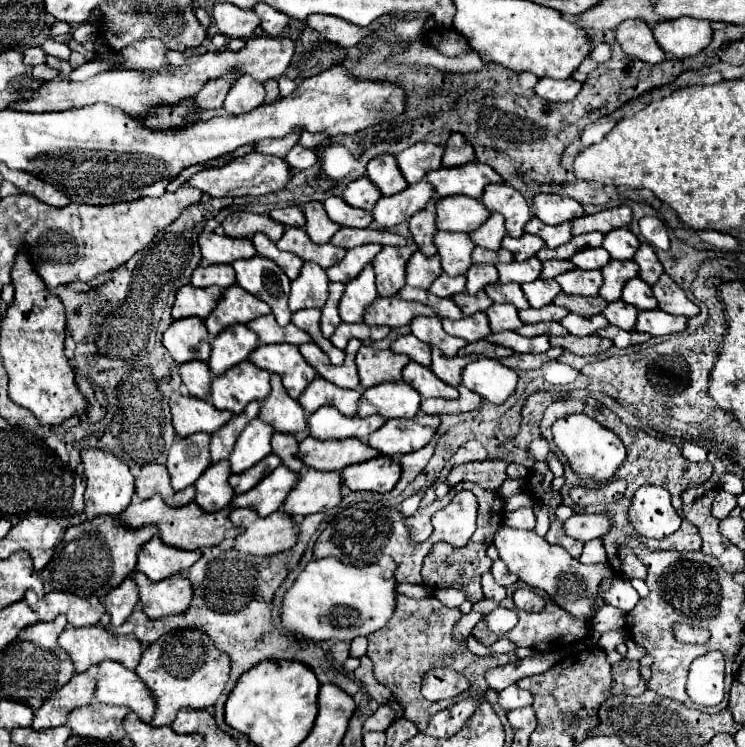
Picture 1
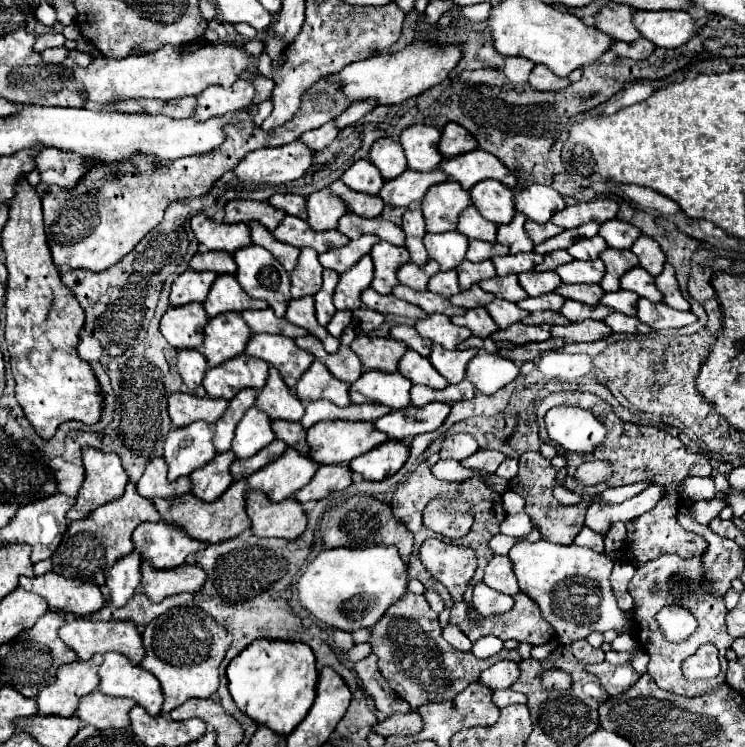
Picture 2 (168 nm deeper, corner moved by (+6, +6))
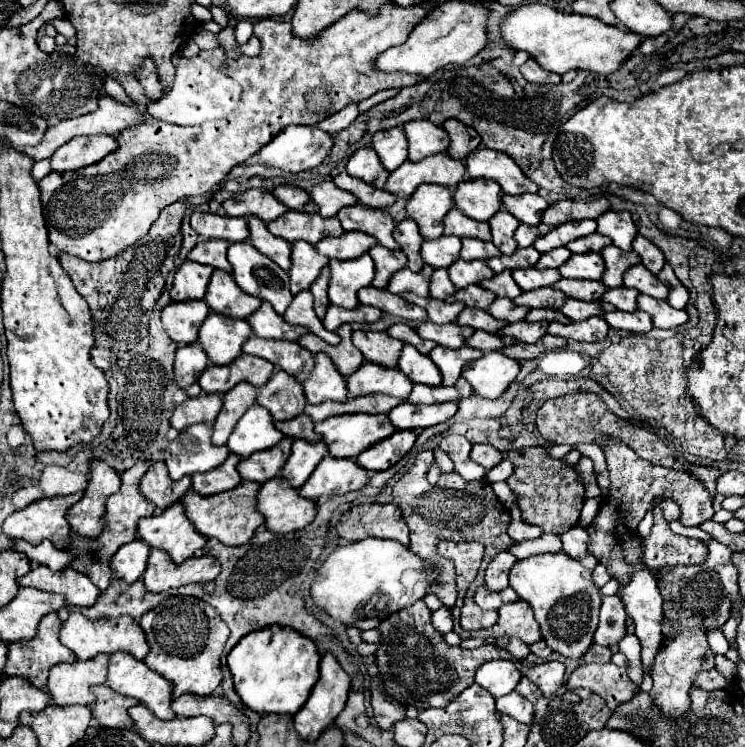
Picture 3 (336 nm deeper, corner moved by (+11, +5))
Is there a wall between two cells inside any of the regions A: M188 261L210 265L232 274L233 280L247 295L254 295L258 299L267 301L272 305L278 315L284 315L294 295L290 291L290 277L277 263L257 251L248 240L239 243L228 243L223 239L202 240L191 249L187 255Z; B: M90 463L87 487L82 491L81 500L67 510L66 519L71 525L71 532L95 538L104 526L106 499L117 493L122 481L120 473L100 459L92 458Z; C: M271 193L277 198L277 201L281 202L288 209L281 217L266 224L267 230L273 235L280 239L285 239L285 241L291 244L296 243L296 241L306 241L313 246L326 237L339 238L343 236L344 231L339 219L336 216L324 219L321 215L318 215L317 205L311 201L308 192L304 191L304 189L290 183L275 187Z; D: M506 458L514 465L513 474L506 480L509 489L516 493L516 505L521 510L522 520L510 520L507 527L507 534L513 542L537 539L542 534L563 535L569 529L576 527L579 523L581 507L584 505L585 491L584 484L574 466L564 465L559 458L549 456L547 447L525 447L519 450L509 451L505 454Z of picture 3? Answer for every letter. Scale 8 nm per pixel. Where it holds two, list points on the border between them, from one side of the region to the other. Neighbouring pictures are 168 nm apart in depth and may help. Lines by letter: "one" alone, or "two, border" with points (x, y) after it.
A: two, border (230, 243), (227, 247), (227, 259), (232, 273)
B: one
C: two, border (288, 210), (303, 212), (317, 213)
D: two, border (522, 520), (536, 525), (541, 529), (542, 533)

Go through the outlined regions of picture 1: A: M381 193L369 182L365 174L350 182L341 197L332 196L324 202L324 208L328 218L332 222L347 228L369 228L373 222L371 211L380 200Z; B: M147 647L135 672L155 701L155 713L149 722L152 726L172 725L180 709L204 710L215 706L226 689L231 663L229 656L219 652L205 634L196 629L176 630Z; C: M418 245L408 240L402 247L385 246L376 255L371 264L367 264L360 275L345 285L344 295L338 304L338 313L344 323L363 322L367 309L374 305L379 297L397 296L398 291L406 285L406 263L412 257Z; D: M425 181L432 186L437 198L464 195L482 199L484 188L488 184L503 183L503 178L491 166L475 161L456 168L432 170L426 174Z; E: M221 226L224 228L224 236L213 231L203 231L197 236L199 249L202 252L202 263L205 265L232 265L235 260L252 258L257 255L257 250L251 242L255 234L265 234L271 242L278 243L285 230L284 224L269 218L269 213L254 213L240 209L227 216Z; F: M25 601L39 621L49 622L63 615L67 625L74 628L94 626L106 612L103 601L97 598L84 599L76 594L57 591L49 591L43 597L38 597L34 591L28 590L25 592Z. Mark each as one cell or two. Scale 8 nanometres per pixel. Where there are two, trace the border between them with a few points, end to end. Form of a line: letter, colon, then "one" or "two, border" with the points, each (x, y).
A: two, border (341, 196), (344, 201), (353, 207), (361, 208), (370, 213)
B: one
C: two, border (371, 264), (374, 271), (377, 293), (380, 296)
D: one
E: two, border (225, 235), (235, 238), (248, 237), (250, 239)
F: one

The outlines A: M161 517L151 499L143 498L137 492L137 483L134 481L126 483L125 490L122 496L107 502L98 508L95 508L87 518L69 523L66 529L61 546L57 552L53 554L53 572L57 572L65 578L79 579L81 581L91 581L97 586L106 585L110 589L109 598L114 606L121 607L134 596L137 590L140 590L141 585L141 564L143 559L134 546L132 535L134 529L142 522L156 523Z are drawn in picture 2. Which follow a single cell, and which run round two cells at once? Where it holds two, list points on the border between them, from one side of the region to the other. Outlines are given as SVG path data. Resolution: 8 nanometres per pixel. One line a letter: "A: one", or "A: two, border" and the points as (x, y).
A: two, border (135, 549), (123, 555), (104, 572), (105, 584)

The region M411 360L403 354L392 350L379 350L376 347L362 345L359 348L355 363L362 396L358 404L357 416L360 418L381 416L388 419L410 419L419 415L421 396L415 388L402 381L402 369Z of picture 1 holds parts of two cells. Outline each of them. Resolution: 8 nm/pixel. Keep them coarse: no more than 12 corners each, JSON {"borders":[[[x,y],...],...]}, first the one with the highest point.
{"borders":[[[362,345],[361,389],[402,380],[408,356]],[[402,380],[363,389],[360,418],[410,419],[421,396]]]}

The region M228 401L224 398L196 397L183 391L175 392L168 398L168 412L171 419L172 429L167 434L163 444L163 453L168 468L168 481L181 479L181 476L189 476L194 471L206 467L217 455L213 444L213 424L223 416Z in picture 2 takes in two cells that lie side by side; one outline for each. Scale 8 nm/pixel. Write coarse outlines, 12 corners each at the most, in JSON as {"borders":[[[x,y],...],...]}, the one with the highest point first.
{"borders":[[[183,391],[168,398],[172,428],[223,416],[224,398],[196,397]],[[213,425],[172,428],[163,444],[168,481],[217,455]]]}

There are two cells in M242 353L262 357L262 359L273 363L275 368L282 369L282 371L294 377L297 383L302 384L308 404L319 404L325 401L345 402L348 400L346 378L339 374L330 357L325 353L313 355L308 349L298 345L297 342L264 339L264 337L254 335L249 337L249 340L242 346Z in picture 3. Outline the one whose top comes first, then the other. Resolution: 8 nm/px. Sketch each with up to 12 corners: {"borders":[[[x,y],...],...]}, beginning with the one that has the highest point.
{"borders":[[[252,335],[242,353],[270,361],[299,384],[313,353],[293,341]],[[325,353],[302,389],[308,404],[348,400],[346,378]]]}

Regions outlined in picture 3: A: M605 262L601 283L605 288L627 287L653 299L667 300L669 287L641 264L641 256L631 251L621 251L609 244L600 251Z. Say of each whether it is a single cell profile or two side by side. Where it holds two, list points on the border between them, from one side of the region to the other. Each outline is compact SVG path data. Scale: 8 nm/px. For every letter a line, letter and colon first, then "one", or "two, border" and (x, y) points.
A: two, border (640, 264), (635, 264), (623, 274), (624, 285)

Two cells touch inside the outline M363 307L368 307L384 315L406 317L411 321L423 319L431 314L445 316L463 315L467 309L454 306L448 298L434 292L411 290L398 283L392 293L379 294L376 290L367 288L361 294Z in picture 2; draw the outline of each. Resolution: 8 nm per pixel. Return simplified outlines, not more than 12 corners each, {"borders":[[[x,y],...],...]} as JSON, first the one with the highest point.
{"borders":[[[398,283],[392,295],[422,308],[426,314],[463,315],[434,292],[411,290]],[[372,287],[362,292],[363,307],[411,321],[429,315],[419,306]]]}

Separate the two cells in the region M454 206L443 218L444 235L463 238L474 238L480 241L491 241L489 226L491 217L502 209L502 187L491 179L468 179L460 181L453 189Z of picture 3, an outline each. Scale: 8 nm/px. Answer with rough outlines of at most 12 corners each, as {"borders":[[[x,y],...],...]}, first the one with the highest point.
{"borders":[[[491,179],[460,181],[454,207],[488,222],[502,209],[502,187]],[[459,209],[443,218],[444,235],[491,241],[489,222]]]}

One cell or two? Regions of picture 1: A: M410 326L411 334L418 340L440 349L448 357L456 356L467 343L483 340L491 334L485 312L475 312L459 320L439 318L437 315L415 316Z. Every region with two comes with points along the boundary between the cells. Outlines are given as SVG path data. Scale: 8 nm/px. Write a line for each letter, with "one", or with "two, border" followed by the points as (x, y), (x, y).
A: two, border (441, 318), (441, 327), (446, 332), (462, 337), (467, 342)

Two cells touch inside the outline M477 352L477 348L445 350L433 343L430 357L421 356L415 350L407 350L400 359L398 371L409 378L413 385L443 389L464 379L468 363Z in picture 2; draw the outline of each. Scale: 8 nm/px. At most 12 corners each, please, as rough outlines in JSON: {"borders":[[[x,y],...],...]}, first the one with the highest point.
{"borders":[[[433,343],[429,359],[449,384],[464,379],[477,348],[445,350]],[[415,350],[405,352],[398,371],[413,385],[443,389],[446,378]]]}

